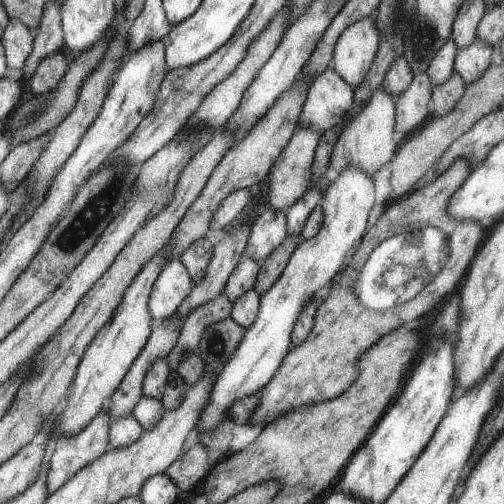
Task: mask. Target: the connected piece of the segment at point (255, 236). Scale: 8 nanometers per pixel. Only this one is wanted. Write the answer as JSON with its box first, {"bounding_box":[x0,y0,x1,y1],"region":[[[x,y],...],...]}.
{"bounding_box":[244,205,288,265],"region":[[[271,205],[269,208],[263,208],[251,232],[244,255],[260,262],[261,265],[265,264],[273,250],[277,250],[287,240],[288,214],[277,212]]]}

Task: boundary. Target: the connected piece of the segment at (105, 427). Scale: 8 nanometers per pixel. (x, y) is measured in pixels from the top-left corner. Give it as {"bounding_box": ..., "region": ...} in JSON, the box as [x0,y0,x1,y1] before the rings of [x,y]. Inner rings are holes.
{"bounding_box":[48,407,113,494],"region":[[[105,407],[95,420],[77,436],[71,438],[59,438],[54,442],[55,448],[50,458],[50,470],[48,471],[48,491],[49,494],[55,494],[59,488],[63,488],[69,480],[73,480],[73,476],[77,476],[77,472],[85,466],[89,466],[91,462],[99,460],[101,456],[105,456],[111,450],[109,448],[110,426],[112,425],[113,416],[109,414],[108,408]]]}

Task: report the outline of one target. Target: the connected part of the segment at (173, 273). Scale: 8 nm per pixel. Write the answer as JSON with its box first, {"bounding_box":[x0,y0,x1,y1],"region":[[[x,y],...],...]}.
{"bounding_box":[149,258,196,322],"region":[[[180,258],[164,266],[153,287],[149,308],[154,322],[167,320],[179,310],[185,298],[193,292],[196,283]]]}

